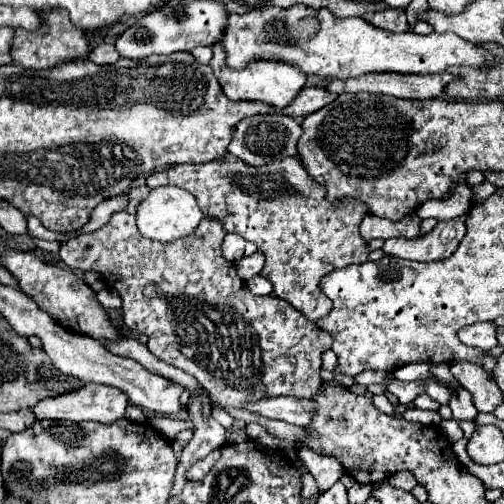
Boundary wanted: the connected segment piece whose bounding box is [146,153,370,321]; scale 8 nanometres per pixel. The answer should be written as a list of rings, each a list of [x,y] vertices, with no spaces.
[[[226,153],[224,157],[208,163],[180,163],[156,171],[146,179],[146,185],[148,187],[176,185],[190,191],[196,197],[200,209],[206,215],[218,217],[228,233],[238,233],[242,239],[256,243],[258,253],[266,257],[260,275],[274,285],[274,293],[280,299],[286,299],[292,307],[302,311],[302,315],[306,315],[310,321],[324,317],[332,307],[330,299],[322,295],[322,287],[320,287],[322,277],[328,275],[330,271],[368,261],[370,245],[360,235],[360,223],[370,213],[366,211],[366,203],[358,199],[340,199],[338,203],[330,203],[326,199],[326,187],[322,187],[322,183],[318,183],[316,179],[310,179],[308,171],[302,167],[302,161],[298,157],[268,163],[262,167],[250,167],[240,159],[236,159],[234,155]]]

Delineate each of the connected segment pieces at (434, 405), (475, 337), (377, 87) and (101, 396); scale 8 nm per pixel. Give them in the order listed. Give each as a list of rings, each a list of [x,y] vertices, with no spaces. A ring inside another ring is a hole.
[[[424,393],[424,395],[418,395],[418,397],[414,399],[414,407],[418,407],[418,409],[428,409],[428,411],[438,411],[438,409],[440,409],[438,401],[430,399],[426,393]]]
[[[486,321],[486,323],[472,323],[472,325],[466,325],[458,331],[458,337],[462,343],[466,345],[472,345],[472,347],[478,347],[478,349],[484,349],[484,351],[490,351],[492,347],[498,345],[498,339],[496,339],[496,323],[494,321]]]
[[[370,73],[350,79],[332,79],[326,89],[334,93],[384,93],[398,99],[434,99],[442,97],[448,83],[454,81],[452,73],[438,75],[394,75]]]
[[[86,383],[86,387],[82,387],[80,391],[64,393],[64,395],[58,395],[58,397],[46,397],[46,399],[38,401],[32,407],[32,411],[34,411],[34,415],[36,415],[38,421],[42,421],[42,419],[50,419],[50,421],[72,421],[72,423],[94,421],[94,423],[108,425],[108,423],[116,423],[118,419],[124,419],[126,407],[128,407],[128,399],[116,387],[98,385],[98,383]]]

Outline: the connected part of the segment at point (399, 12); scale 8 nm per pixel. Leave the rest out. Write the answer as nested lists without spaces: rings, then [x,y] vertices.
[[[386,9],[386,11],[376,11],[376,13],[366,13],[364,19],[372,23],[374,27],[386,29],[386,31],[408,31],[412,29],[406,21],[404,9]]]

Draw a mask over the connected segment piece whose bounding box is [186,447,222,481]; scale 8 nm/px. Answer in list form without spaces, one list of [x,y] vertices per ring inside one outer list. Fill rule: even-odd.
[[[216,447],[214,451],[210,451],[210,455],[206,455],[204,459],[196,461],[196,463],[190,467],[190,471],[186,473],[186,479],[188,479],[188,481],[198,481],[198,479],[202,479],[202,477],[214,467],[214,463],[220,459],[220,455],[222,455],[222,447]]]

